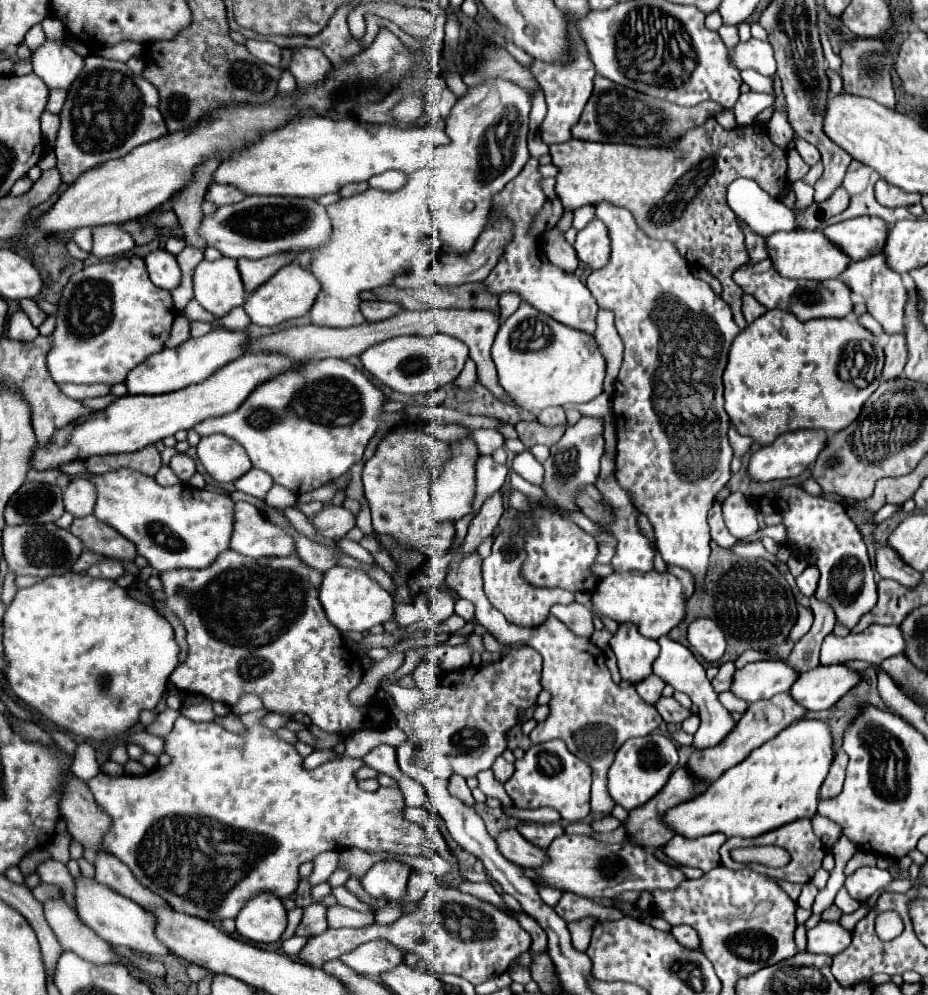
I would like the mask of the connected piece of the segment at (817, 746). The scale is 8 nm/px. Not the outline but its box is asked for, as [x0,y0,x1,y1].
[663,720,833,838]

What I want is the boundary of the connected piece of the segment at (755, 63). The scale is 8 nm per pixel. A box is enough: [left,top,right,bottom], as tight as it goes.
[731,38,775,76]

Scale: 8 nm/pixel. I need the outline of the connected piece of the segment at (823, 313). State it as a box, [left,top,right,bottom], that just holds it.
[733,260,853,320]

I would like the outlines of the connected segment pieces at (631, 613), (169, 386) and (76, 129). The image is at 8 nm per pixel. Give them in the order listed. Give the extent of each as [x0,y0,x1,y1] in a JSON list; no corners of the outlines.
[[591,572,685,638],[125,328,245,394],[55,56,167,184]]

